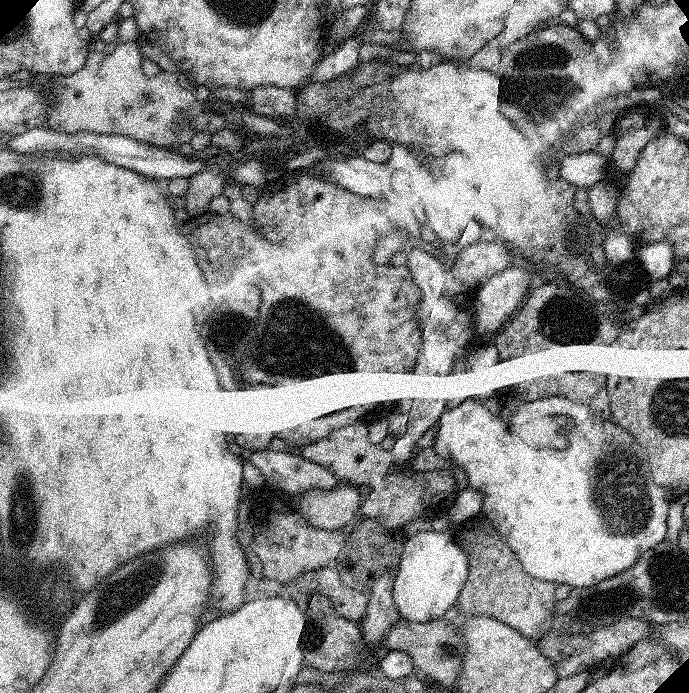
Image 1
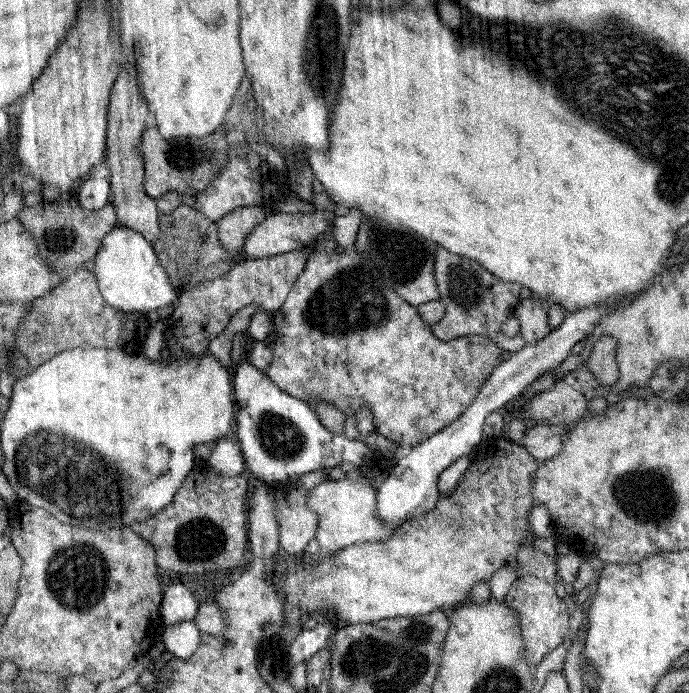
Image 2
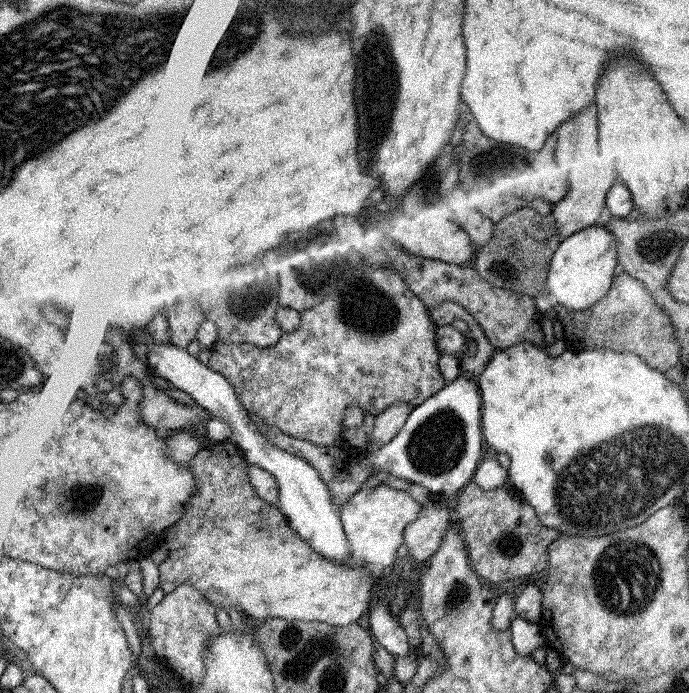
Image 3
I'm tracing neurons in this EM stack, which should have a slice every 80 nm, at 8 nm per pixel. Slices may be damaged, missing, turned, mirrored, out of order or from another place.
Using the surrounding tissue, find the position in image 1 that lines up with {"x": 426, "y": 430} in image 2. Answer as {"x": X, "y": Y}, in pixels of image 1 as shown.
{"x": 358, "y": 201}

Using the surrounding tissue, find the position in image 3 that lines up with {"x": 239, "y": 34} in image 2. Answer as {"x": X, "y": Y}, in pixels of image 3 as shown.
{"x": 463, "y": 45}

